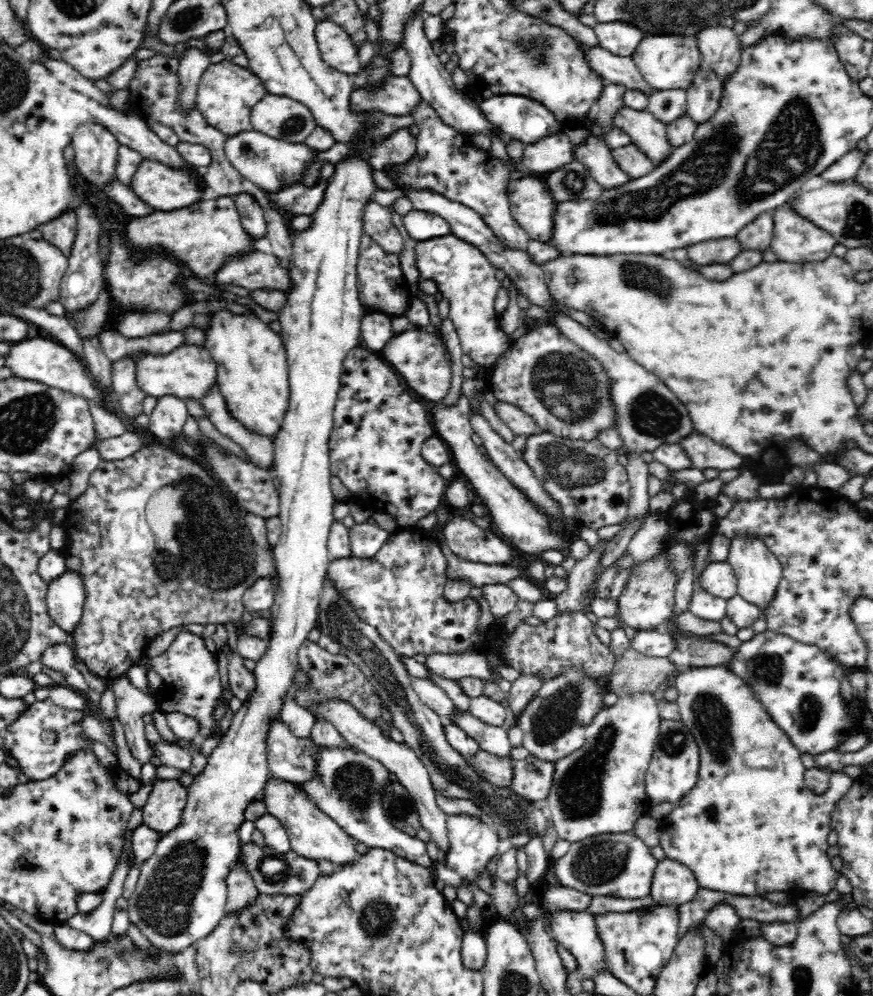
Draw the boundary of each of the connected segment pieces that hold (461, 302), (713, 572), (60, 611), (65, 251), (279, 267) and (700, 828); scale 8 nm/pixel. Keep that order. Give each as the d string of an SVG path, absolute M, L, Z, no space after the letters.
M456 235L417 241L415 261L422 279L436 281L438 290L450 301L449 317L460 338L463 353L488 368L507 349L509 335L501 329L499 316L494 311L494 298L501 286L496 277L496 267L490 263L488 255L476 245L458 238Z
M728 561L706 566L705 570L697 577L702 588L713 596L727 601L737 596L737 577L733 566Z
M67 569L58 579L48 583L47 608L49 614L68 634L80 622L85 597L84 576L75 570Z
M67 213L53 222L40 225L38 229L42 231L43 239L55 246L68 259L76 238L76 222L76 214Z
M258 250L242 258L232 258L216 274L213 284L217 286L226 282L243 286L249 291L279 290L288 295L292 290L292 275L288 267L276 255Z
M726 666L685 668L674 687L678 692L676 703L681 721L690 729L699 746L700 760L697 783L682 800L673 803L669 815L659 820L659 844L665 856L688 866L699 886L738 897L766 897L770 892L786 891L789 896L797 898L806 888L823 895L830 892L840 873L832 868L832 857L828 853L832 812L841 797L852 788L855 779L838 772L832 776L826 794L814 794L808 789L801 752L768 717L746 683Z

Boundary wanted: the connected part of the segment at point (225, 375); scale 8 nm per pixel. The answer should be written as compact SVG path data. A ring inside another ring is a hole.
M237 309L222 310L210 317L212 317L211 329L204 330L207 341L205 348L216 361L217 388L224 397L230 416L243 424L245 429L252 434L267 436L274 441L280 432L280 426L284 422L284 416L286 416L288 404L290 404L288 359L281 335L274 333L269 325L254 315L238 312Z

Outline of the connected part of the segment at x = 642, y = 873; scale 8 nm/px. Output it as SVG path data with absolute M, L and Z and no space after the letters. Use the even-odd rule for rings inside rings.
M634 833L596 834L573 842L569 851L550 864L556 880L565 887L572 887L588 896L604 896L622 899L641 899L650 894L657 858L652 856L649 847Z

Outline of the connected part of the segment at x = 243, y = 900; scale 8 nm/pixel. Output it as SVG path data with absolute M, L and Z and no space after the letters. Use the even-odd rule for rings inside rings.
M241 854L236 860L236 864L232 866L228 874L228 900L226 900L226 913L239 913L242 907L245 907L248 903L255 901L255 896L260 893L256 890L250 875L241 868Z

